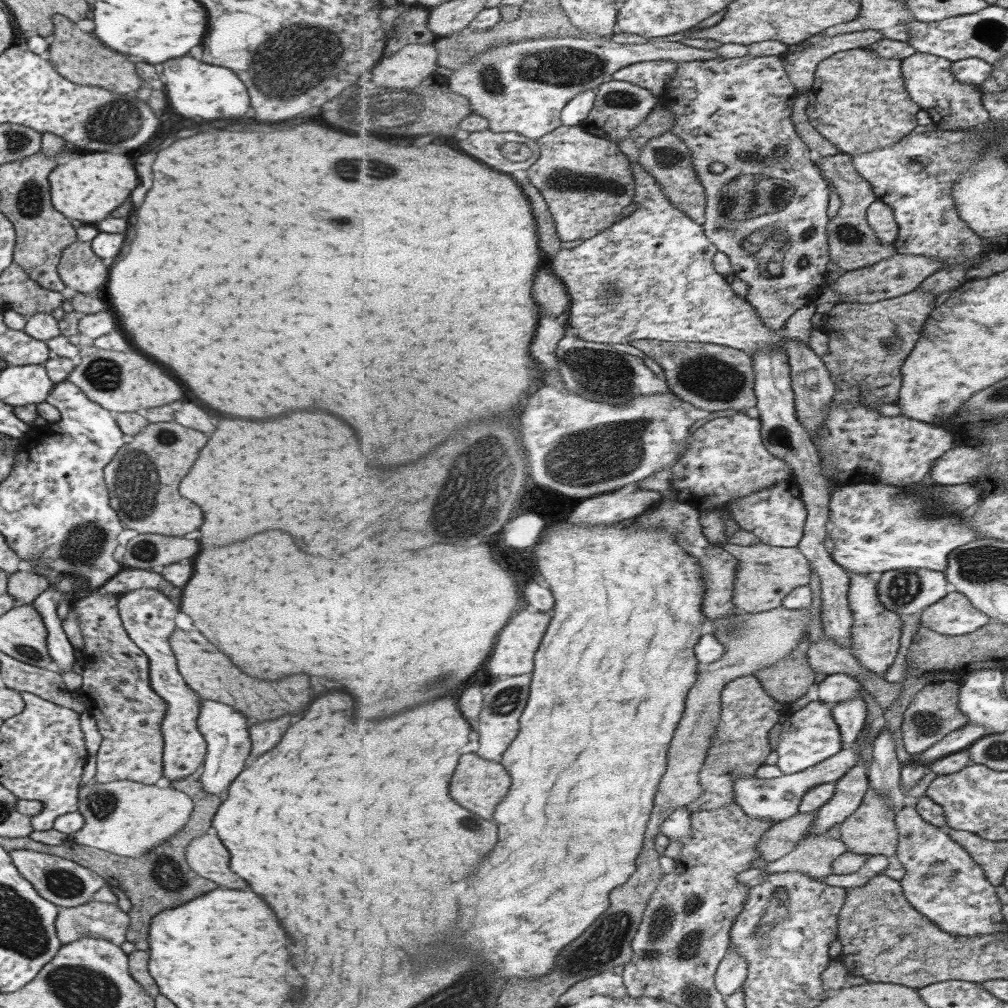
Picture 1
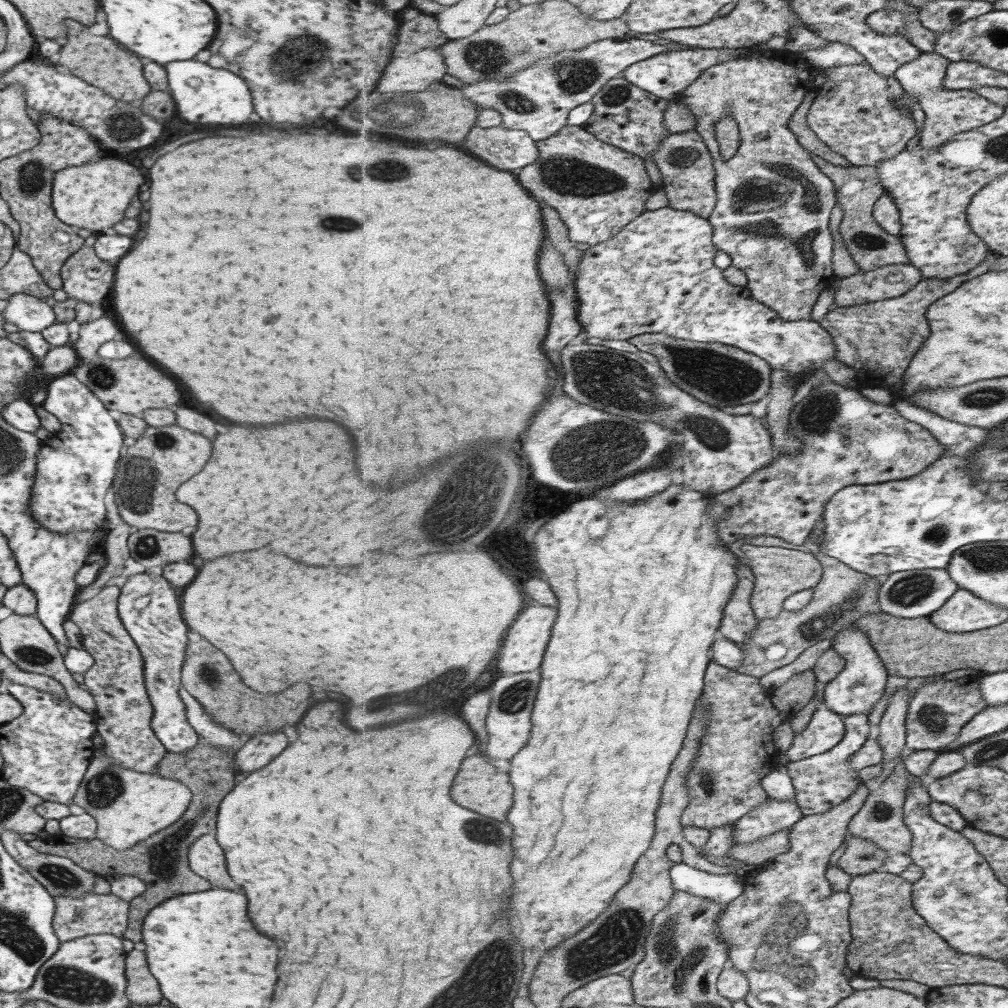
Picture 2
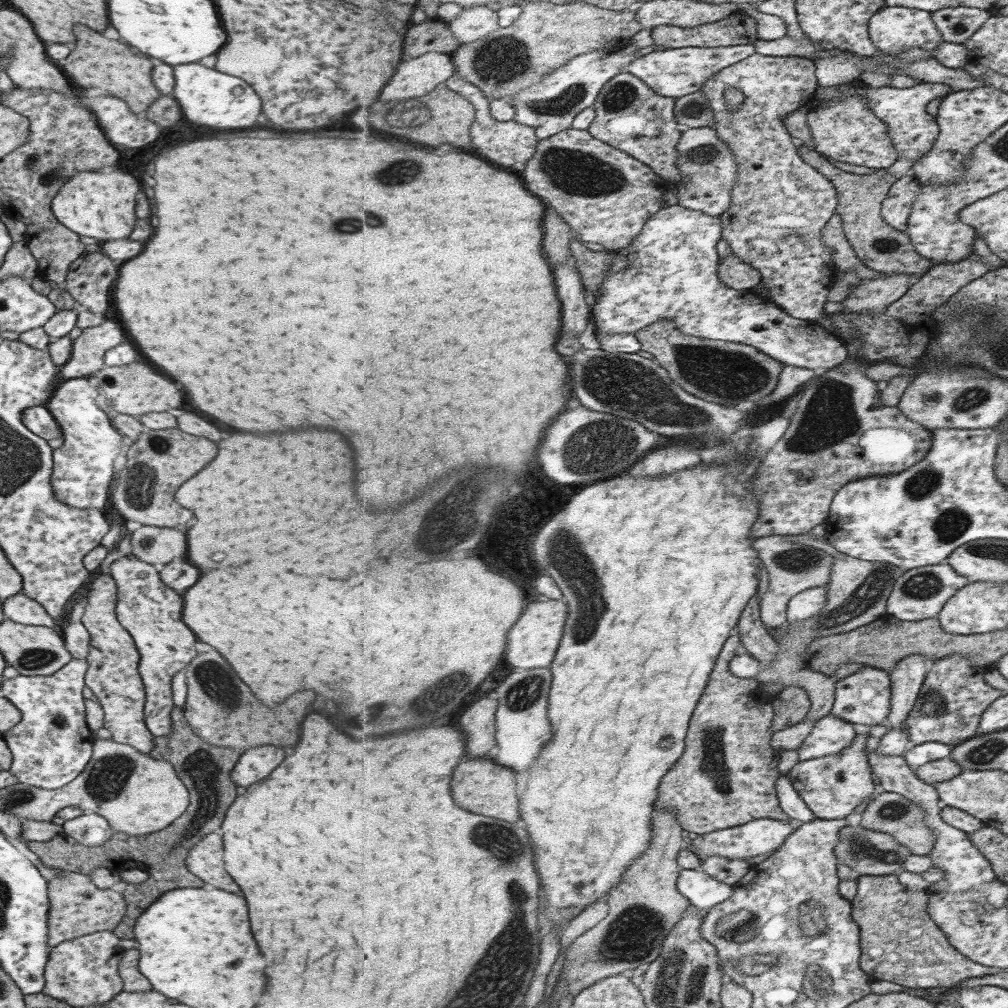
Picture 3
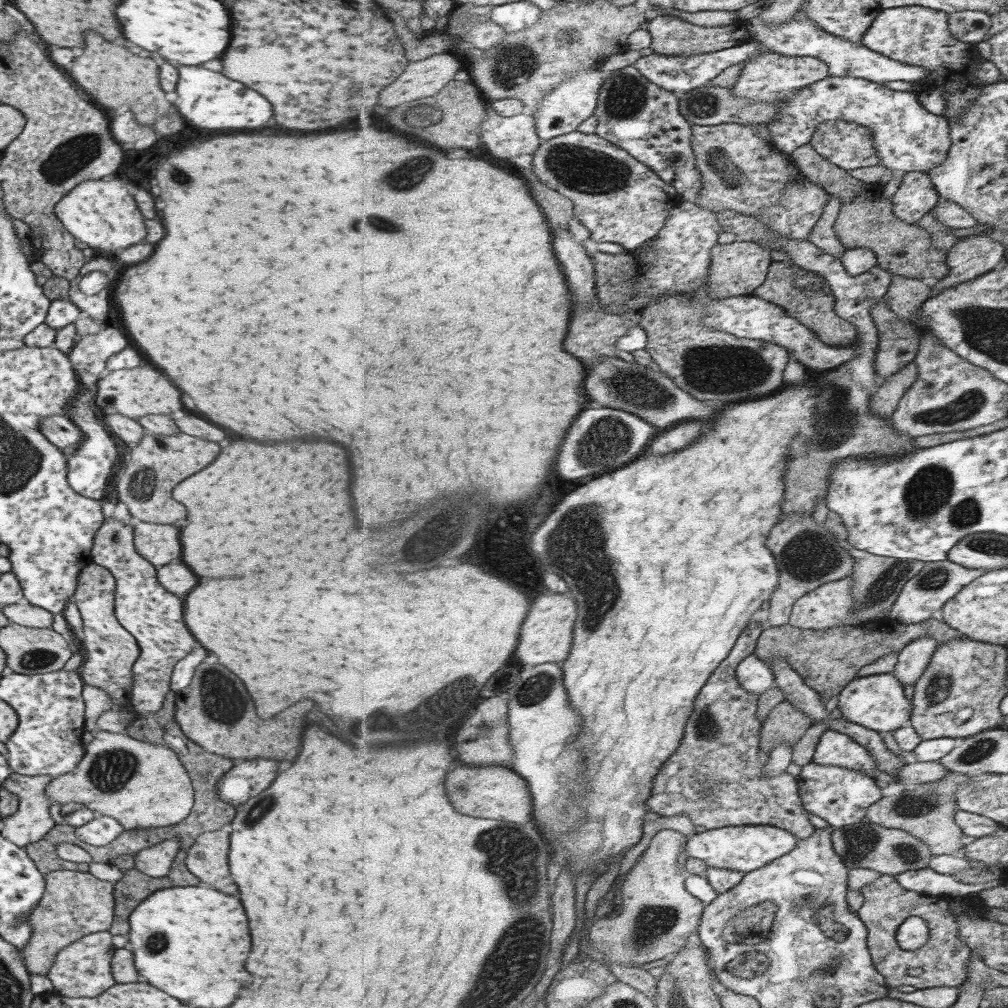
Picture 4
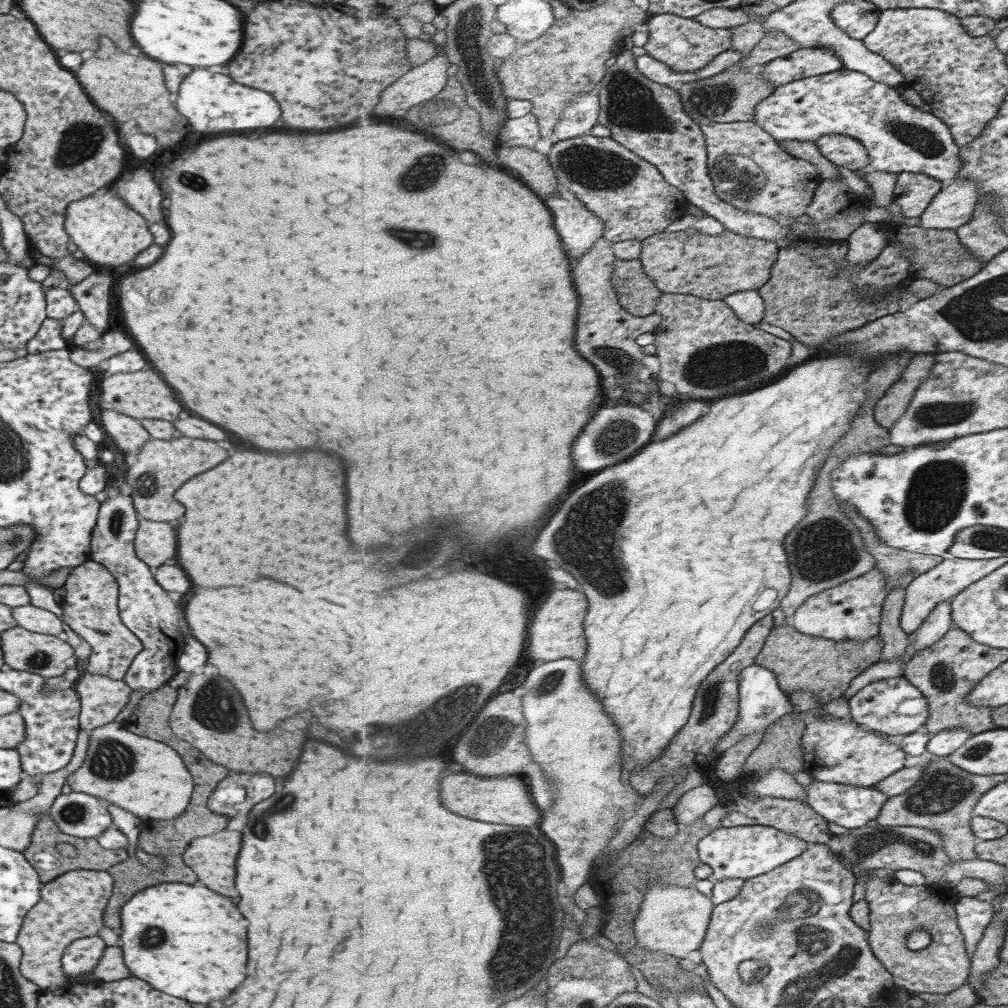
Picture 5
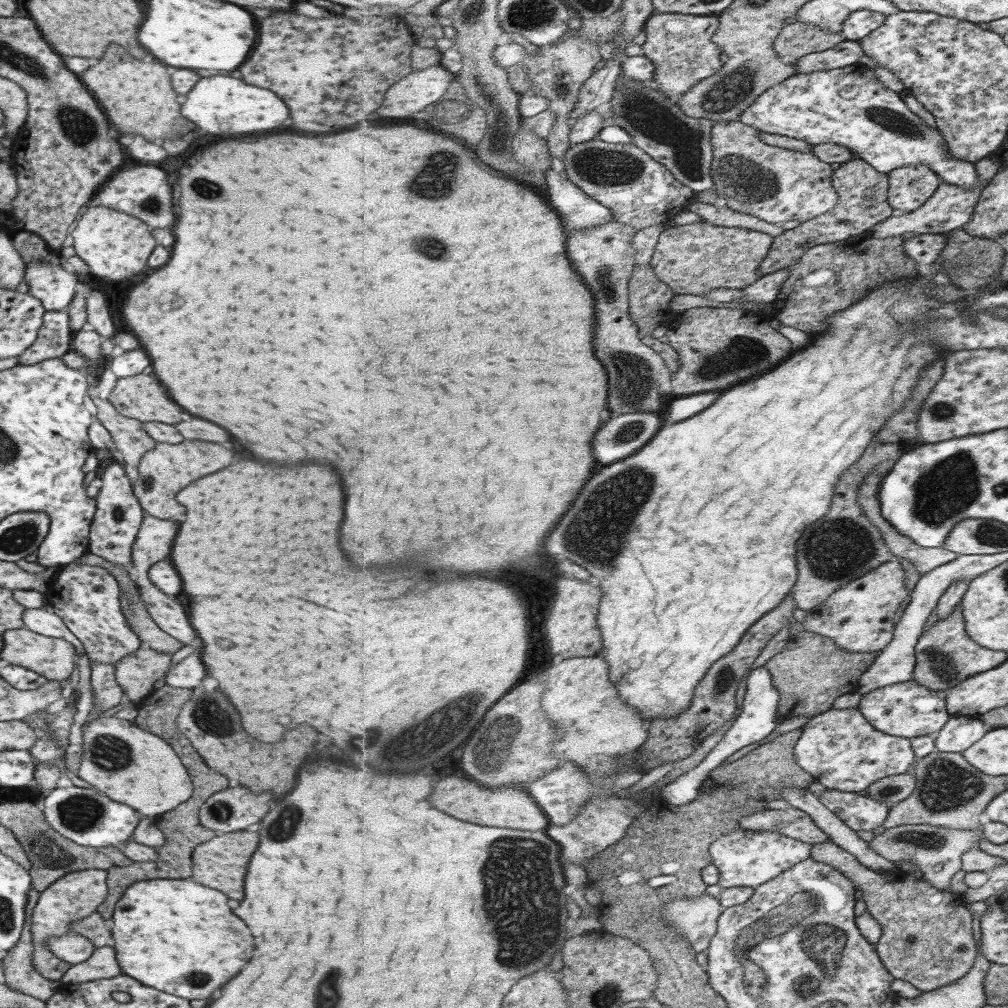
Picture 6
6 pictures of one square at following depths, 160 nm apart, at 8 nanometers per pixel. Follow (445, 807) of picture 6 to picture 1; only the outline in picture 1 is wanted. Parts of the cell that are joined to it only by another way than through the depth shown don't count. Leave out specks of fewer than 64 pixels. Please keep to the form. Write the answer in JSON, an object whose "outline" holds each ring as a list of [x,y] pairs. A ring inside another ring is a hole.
{"outline":[[[465,754],[461,758],[459,770],[455,772],[455,778],[451,782],[451,796],[455,798],[455,802],[469,808],[471,812],[475,812],[487,820],[493,820],[495,810],[501,804],[501,800],[507,796],[509,788],[511,788],[511,776],[503,764],[489,762],[477,754]]]}

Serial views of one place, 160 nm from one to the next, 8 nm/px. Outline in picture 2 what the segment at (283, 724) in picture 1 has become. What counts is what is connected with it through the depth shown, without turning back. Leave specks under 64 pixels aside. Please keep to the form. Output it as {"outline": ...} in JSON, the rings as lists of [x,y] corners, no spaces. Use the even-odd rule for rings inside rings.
{"outline":[[[257,733],[234,754],[237,776],[247,776],[253,770],[267,766],[283,748],[287,746],[287,738],[279,734]]]}

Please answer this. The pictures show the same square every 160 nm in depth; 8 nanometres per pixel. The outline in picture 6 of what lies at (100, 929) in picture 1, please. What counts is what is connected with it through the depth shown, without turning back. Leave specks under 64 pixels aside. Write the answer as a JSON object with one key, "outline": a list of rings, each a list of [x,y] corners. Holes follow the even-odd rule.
{"outline":[[[93,868],[77,870],[54,880],[43,892],[38,894],[31,913],[29,932],[32,934],[32,963],[35,970],[45,978],[59,981],[65,971],[71,966],[69,962],[60,961],[48,950],[47,940],[57,935],[71,934],[70,924],[73,921],[89,916],[104,901],[107,894],[106,870]]]}

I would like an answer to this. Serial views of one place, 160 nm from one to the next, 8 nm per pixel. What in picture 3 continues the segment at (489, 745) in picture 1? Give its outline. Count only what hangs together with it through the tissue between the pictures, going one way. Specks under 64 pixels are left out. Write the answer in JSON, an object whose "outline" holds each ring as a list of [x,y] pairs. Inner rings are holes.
{"outline":[[[522,669],[513,670],[503,679],[497,688],[499,694],[499,714],[497,714],[497,762],[515,770],[527,770],[537,754],[553,736],[549,720],[549,692],[551,692],[553,674],[551,670]]]}

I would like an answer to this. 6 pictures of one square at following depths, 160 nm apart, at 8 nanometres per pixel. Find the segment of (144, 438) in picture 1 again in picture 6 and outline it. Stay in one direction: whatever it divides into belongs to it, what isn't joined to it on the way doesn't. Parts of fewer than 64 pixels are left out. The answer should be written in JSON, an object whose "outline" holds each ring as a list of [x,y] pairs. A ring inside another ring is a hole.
{"outline":[[[183,440],[179,444],[157,444],[143,454],[136,466],[135,475],[132,477],[132,492],[138,499],[139,506],[148,516],[155,518],[175,518],[181,516],[185,510],[175,502],[175,494],[187,486],[189,482],[201,478],[203,474],[217,472],[225,468],[233,458],[233,452],[213,444],[213,442],[199,442],[199,440]]]}

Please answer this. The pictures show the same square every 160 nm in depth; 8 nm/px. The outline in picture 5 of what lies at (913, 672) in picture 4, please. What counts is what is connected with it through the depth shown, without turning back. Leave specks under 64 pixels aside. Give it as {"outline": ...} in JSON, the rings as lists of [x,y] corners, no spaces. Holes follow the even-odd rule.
{"outline":[[[949,599],[938,604],[930,614],[930,618],[927,618],[920,626],[920,630],[915,632],[917,638],[914,645],[915,652],[918,653],[938,643],[952,629],[953,625],[952,599]]]}

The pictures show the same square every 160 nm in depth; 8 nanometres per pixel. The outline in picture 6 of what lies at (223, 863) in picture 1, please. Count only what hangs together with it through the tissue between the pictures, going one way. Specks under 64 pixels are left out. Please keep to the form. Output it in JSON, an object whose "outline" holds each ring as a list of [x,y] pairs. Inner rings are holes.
{"outline":[[[235,831],[217,834],[207,842],[198,844],[191,852],[191,879],[203,886],[211,886],[213,890],[223,892],[227,898],[241,900],[243,898],[243,876],[247,870],[247,862],[257,848],[259,836],[257,832]]]}

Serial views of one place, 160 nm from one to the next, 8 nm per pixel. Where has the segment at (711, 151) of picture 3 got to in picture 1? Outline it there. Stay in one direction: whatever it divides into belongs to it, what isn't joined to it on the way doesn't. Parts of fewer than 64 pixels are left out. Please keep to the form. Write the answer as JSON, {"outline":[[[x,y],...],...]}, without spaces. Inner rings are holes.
{"outline":[[[667,132],[652,138],[647,146],[642,148],[639,162],[661,183],[662,189],[670,202],[673,202],[675,206],[686,212],[698,223],[703,224],[706,221],[706,208],[708,205],[706,188],[703,186],[695,168],[692,150],[681,137]]]}

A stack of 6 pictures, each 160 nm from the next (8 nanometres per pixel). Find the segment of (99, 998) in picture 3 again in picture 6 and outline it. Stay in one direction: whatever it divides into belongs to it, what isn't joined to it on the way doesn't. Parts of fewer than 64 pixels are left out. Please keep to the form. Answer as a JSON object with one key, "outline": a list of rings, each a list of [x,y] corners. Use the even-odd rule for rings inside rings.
{"outline":[[[75,934],[51,937],[46,946],[60,961],[69,962],[71,965],[86,961],[96,948],[89,940]]]}

